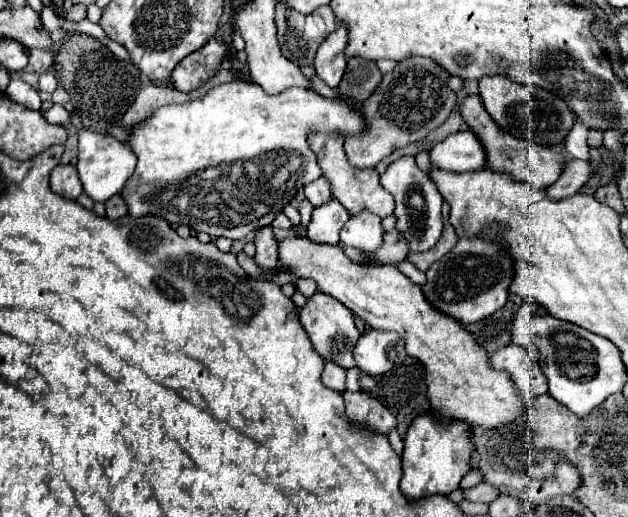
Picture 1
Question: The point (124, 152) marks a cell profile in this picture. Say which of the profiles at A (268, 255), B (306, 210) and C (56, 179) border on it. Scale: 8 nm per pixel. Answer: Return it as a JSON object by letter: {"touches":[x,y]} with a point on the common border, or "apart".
{"A":"apart","B":"apart","C":{"touches":[79,178]}}

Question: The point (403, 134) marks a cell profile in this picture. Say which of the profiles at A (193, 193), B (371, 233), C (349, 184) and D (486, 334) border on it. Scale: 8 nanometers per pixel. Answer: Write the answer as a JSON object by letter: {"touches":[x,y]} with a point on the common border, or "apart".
{"A":{"touches":[364,126]},"B":"apart","C":{"touches":[349,161]},"D":"apart"}

